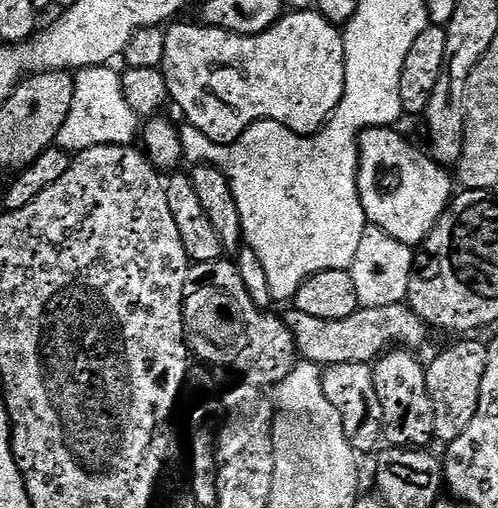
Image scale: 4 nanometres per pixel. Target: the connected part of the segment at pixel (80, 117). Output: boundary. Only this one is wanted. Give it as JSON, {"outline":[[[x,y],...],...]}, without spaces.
{"outline":[[[111,65],[87,66],[84,70],[75,71],[74,98],[70,100],[70,112],[66,116],[66,124],[62,124],[62,132],[58,139],[61,150],[79,152],[106,144],[131,146],[137,141],[142,130],[142,119],[134,112],[134,108],[130,108],[130,104],[126,104],[126,98],[122,96],[120,74],[117,71],[112,71],[112,69]]]}

